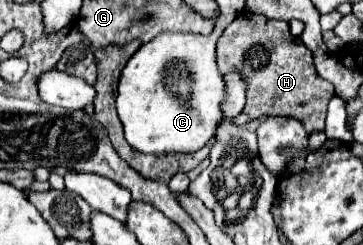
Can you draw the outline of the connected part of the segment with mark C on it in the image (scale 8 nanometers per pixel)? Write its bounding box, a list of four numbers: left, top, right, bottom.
[115,22,227,154]

